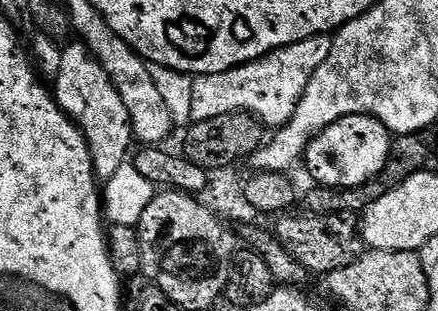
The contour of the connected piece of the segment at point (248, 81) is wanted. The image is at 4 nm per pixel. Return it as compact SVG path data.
M315 35L306 41L271 51L253 63L243 63L226 73L195 76L192 80L194 102L190 108L192 123L210 121L210 117L222 117L226 113L246 111L269 128L283 127L296 112L296 106L306 93L306 85L310 85L310 77L314 77L318 65L330 57L331 44L329 36Z

